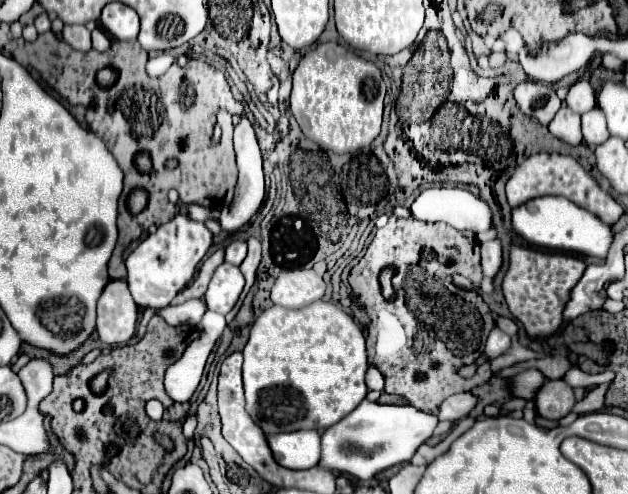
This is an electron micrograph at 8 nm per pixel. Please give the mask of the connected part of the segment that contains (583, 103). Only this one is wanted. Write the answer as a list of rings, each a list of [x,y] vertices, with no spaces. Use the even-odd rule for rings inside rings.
[[[581,79],[581,81],[577,81],[571,89],[569,89],[569,93],[567,93],[567,107],[571,109],[571,111],[575,111],[575,113],[587,113],[589,109],[593,109],[595,105],[597,105],[597,101],[595,101],[595,91],[593,91],[593,87],[589,85],[589,81],[585,81],[585,79]]]

